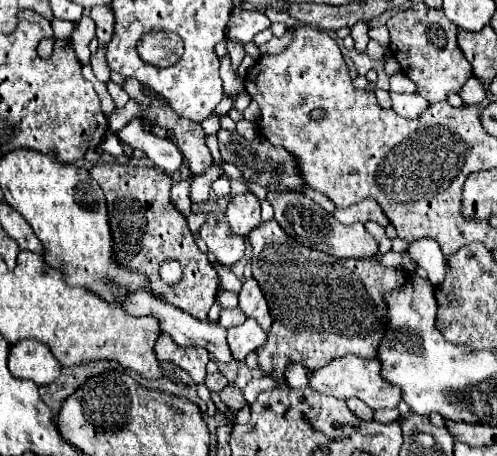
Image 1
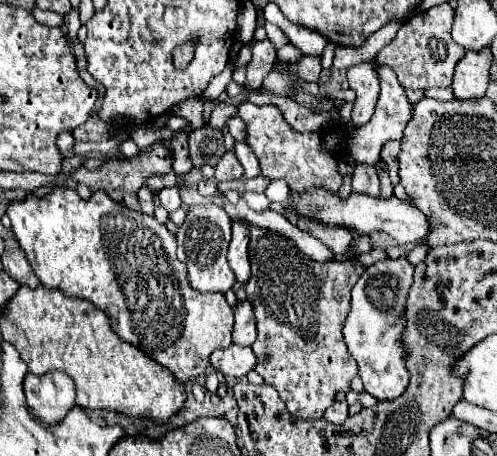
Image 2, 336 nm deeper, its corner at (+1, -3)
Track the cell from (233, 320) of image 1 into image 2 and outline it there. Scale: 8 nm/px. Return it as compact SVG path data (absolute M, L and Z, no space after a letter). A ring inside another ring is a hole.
M55 187L43 197L29 193L27 199L11 203L7 215L21 249L45 287L57 287L69 297L81 297L101 307L123 341L139 347L145 355L171 369L181 383L203 375L211 353L233 343L235 317L225 295L219 291L201 293L191 287L187 269L175 255L175 237L167 227L157 223L155 217L115 203L105 191L95 191L89 201L85 201L69 187Z

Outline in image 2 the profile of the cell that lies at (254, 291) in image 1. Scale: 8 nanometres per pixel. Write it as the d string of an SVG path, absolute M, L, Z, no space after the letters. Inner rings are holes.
M237 301L235 305L235 327L233 327L233 343L237 345L253 345L255 343L255 317L251 311L251 301Z

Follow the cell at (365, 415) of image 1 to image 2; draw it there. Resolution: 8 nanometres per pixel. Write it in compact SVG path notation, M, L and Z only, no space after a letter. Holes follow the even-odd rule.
M335 401L335 403L325 411L323 417L325 417L327 421L335 423L335 425L345 423L347 417L349 417L349 405L347 405L347 401Z

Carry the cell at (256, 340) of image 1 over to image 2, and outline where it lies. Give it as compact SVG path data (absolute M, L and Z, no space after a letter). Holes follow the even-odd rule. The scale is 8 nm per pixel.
M231 345L227 349L219 349L213 351L211 355L211 365L231 377L245 377L257 363L257 357L253 353L251 347L239 347L239 345Z

